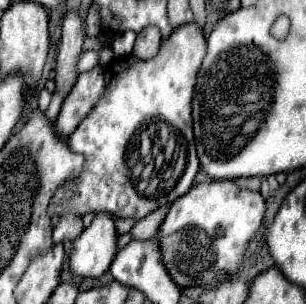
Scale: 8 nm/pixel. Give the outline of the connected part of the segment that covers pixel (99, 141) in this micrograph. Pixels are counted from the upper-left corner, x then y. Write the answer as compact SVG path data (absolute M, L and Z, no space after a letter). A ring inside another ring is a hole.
M187 23L173 29L153 59L115 59L105 69L105 95L67 139L73 153L85 155L85 165L77 179L57 189L49 217L93 211L139 221L191 189L199 171L191 99L205 49L197 23Z

